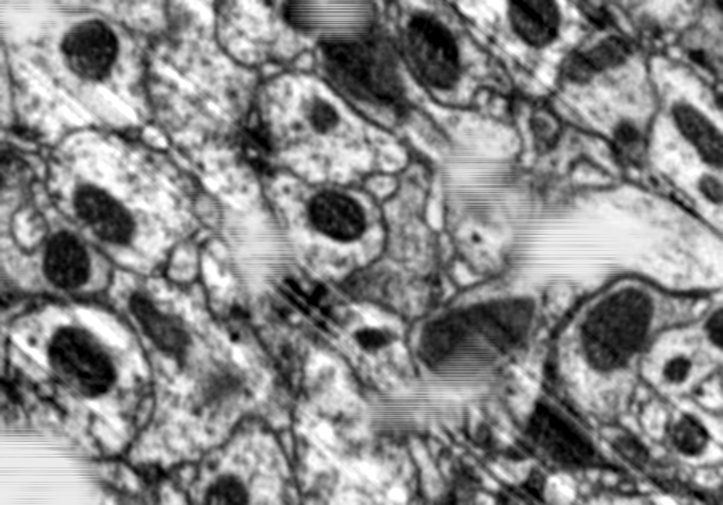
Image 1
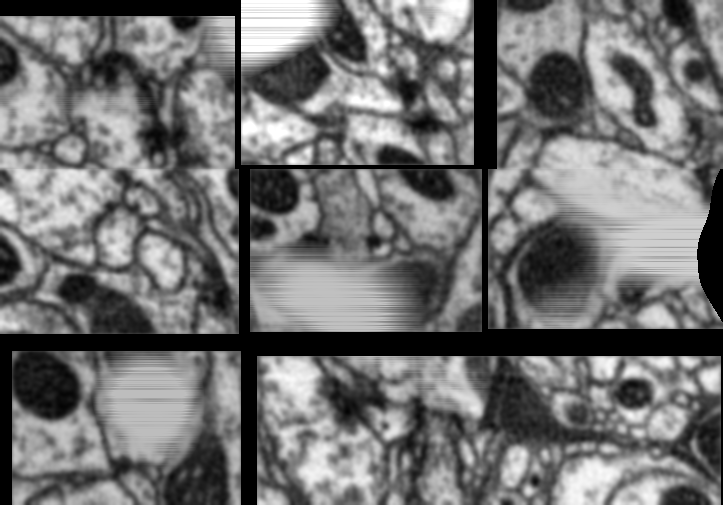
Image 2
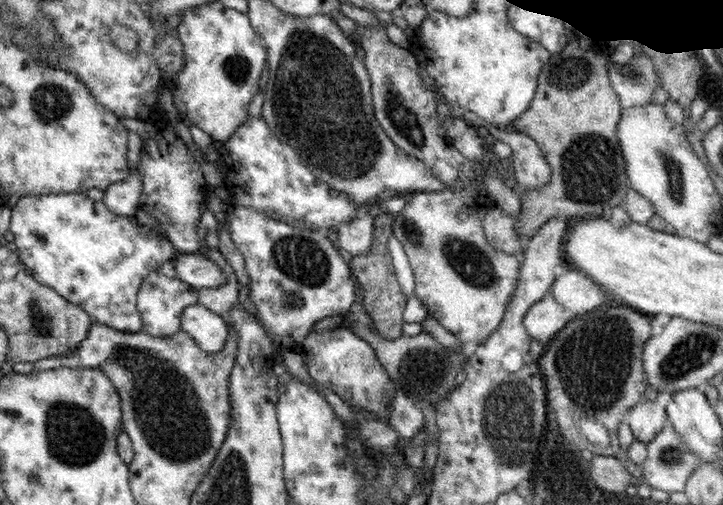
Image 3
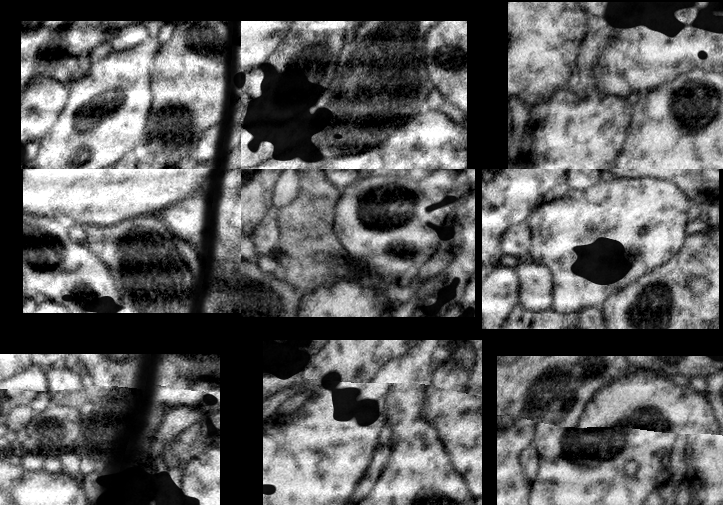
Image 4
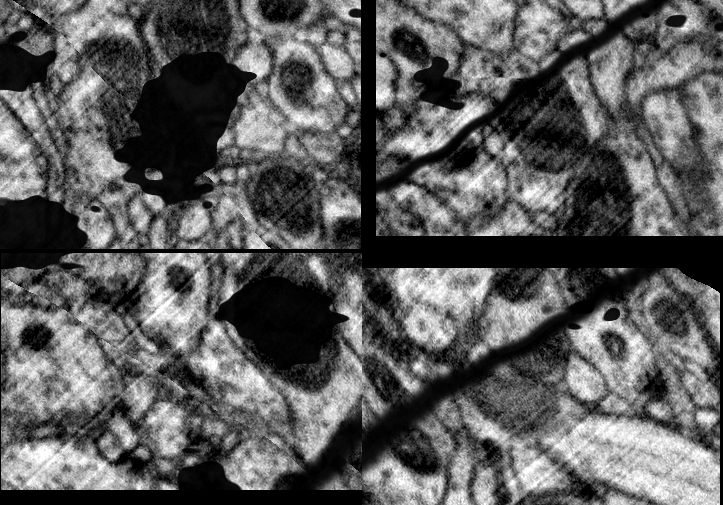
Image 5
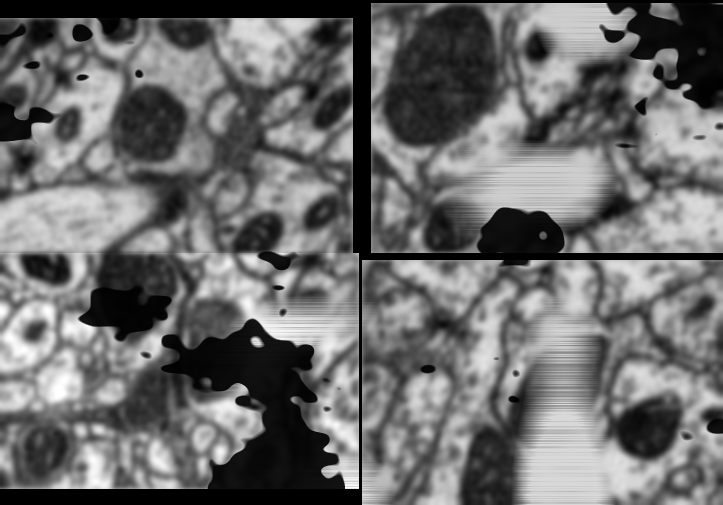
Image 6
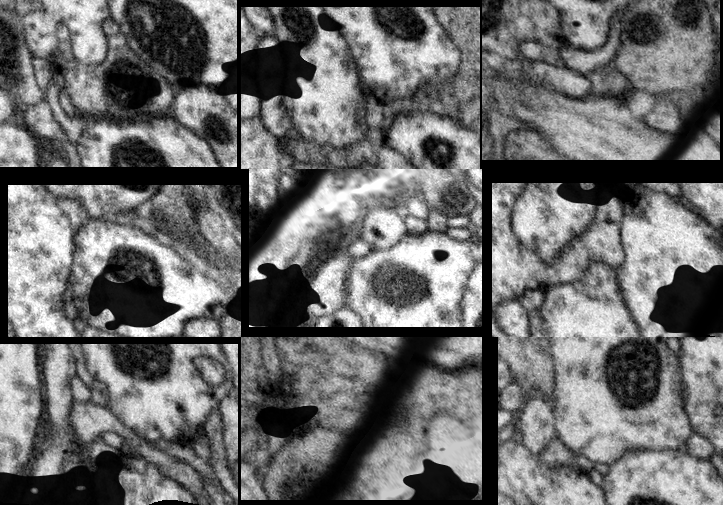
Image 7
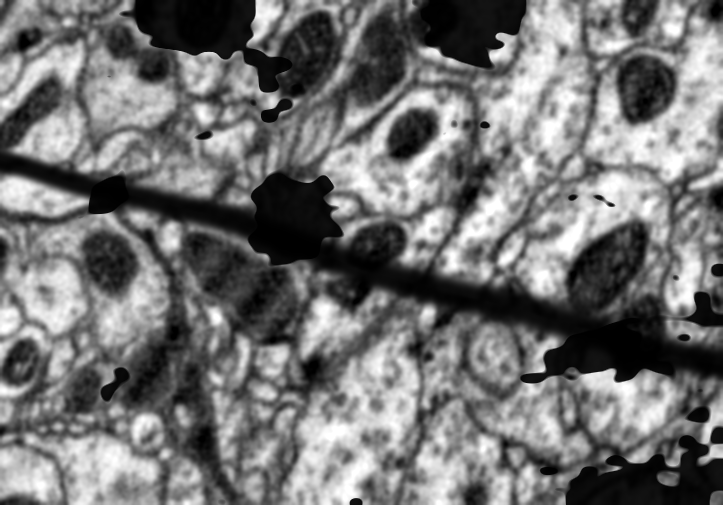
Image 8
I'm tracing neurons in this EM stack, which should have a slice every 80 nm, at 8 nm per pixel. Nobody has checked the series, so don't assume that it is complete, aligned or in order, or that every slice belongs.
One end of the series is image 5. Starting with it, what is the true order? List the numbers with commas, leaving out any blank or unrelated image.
5, 6, 3, 2, 4, 1, 8, 7

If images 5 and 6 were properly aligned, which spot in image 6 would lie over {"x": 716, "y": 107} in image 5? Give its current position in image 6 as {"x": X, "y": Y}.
{"x": 378, "y": 386}

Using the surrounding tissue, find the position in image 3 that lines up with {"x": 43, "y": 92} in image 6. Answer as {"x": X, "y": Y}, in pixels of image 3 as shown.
{"x": 705, "y": 149}

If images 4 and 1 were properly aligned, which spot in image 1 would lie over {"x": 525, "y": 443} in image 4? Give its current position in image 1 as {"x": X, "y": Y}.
{"x": 153, "y": 383}

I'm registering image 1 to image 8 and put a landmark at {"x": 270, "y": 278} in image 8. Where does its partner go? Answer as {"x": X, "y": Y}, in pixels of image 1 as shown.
{"x": 451, "y": 331}

